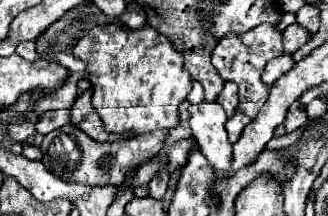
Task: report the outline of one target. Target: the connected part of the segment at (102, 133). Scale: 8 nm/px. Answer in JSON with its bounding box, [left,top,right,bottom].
[78,110,134,142]

